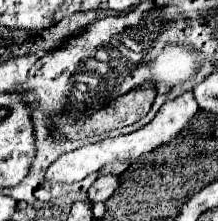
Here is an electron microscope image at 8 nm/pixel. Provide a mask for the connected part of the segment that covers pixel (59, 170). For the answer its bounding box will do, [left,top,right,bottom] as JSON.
[45,92,199,182]

